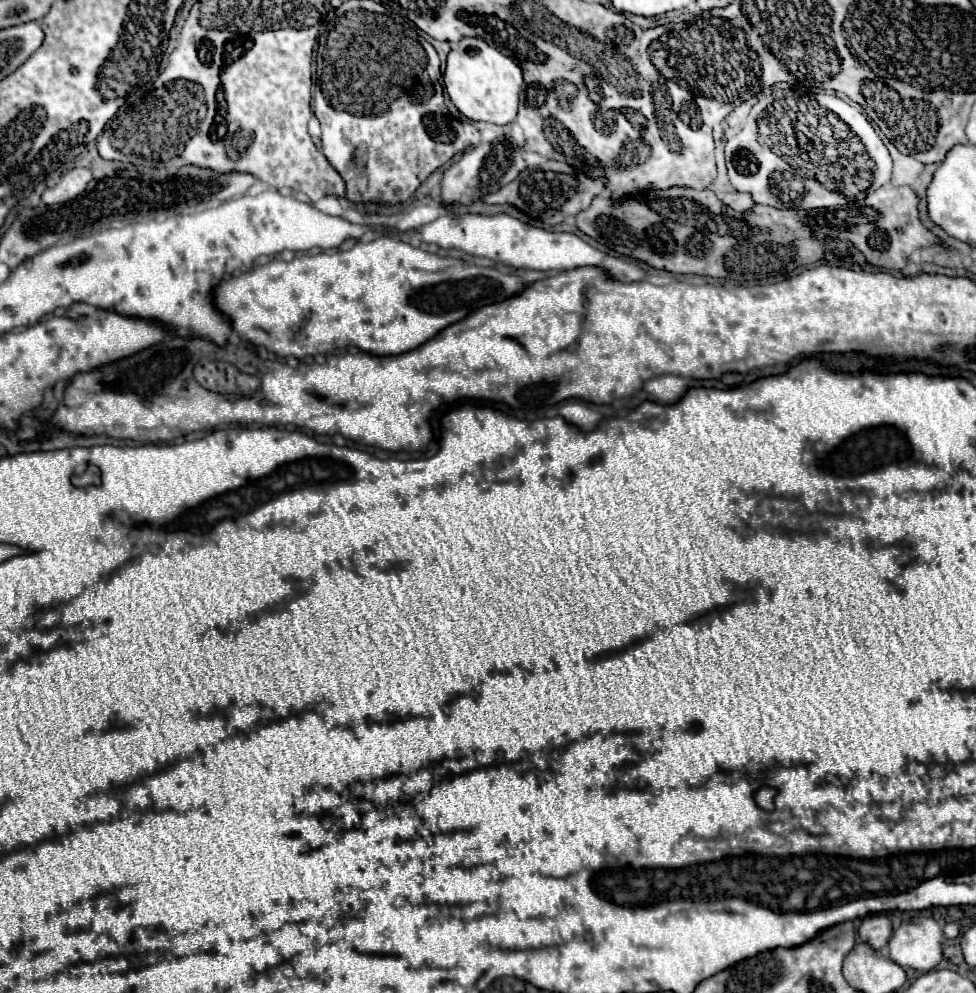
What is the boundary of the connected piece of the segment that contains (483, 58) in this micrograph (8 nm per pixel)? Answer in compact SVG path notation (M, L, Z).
M464 38L450 50L444 86L446 92L450 92L452 104L470 120L484 120L500 126L516 120L522 70L512 58L498 52L482 38Z

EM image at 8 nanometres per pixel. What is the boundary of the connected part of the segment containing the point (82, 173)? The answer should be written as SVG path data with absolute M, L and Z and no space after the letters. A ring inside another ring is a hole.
M74 168L66 172L56 186L46 188L46 192L42 194L42 202L44 204L64 204L68 200L74 200L78 194L86 190L90 180L92 180L90 168Z

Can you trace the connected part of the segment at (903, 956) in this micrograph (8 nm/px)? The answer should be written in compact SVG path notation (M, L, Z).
M920 918L918 924L904 922L894 930L888 956L902 968L928 972L942 960L942 926L934 918Z

